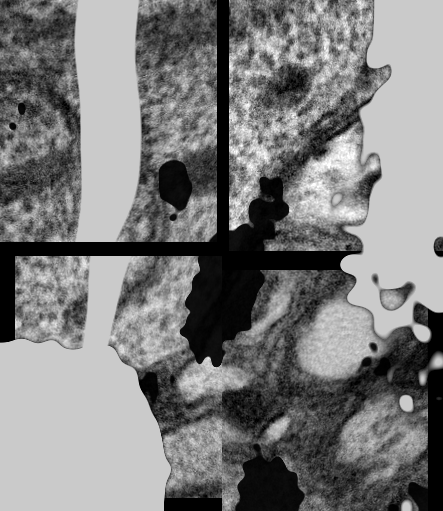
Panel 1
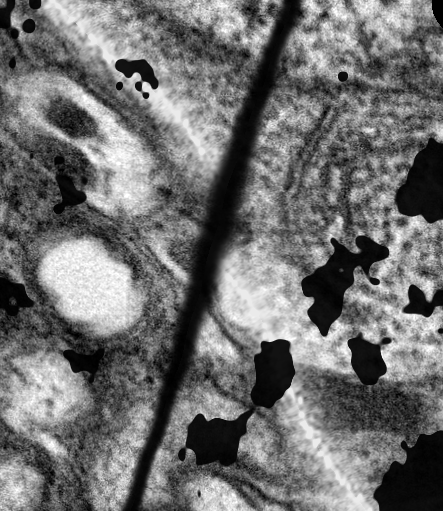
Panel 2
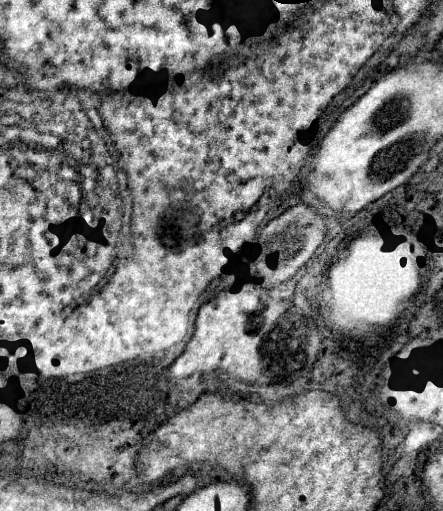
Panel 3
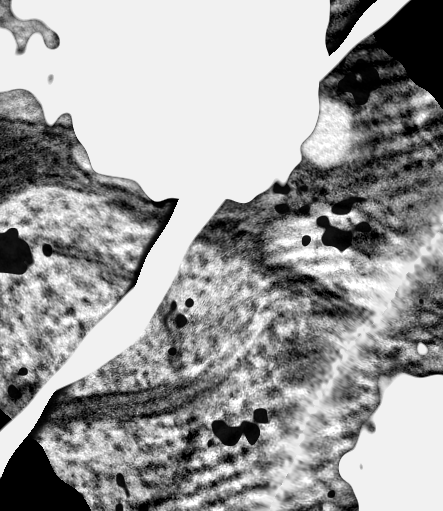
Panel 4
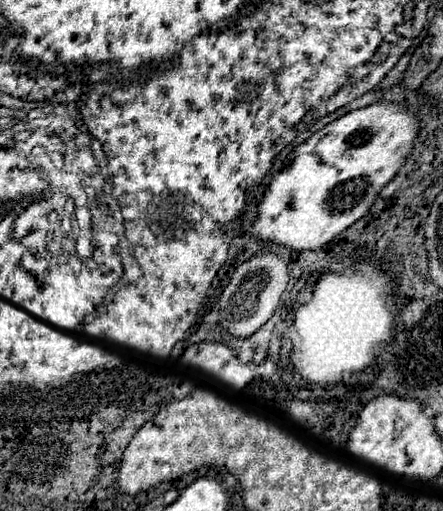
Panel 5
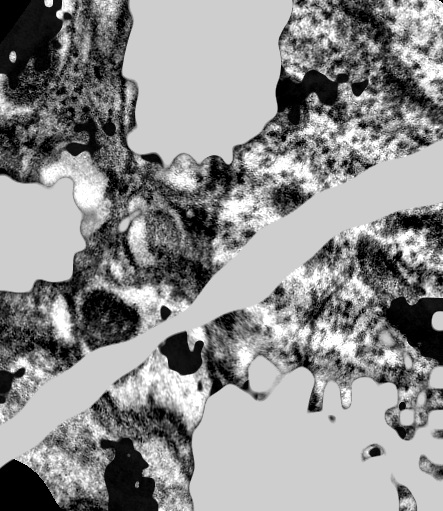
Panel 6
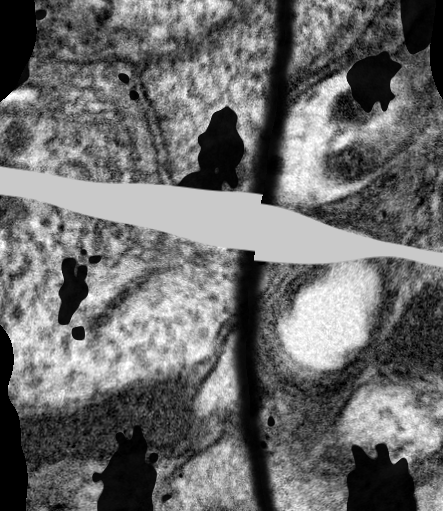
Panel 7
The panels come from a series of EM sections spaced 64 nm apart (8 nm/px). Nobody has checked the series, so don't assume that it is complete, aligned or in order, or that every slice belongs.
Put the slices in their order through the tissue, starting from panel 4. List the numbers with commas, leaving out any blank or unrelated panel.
4, 6, 1, 5, 7, 2, 3

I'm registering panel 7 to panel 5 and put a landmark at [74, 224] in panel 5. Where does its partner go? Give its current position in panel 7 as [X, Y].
[110, 227]

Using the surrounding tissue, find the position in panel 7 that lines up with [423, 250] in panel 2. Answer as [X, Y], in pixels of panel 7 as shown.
[24, 250]

